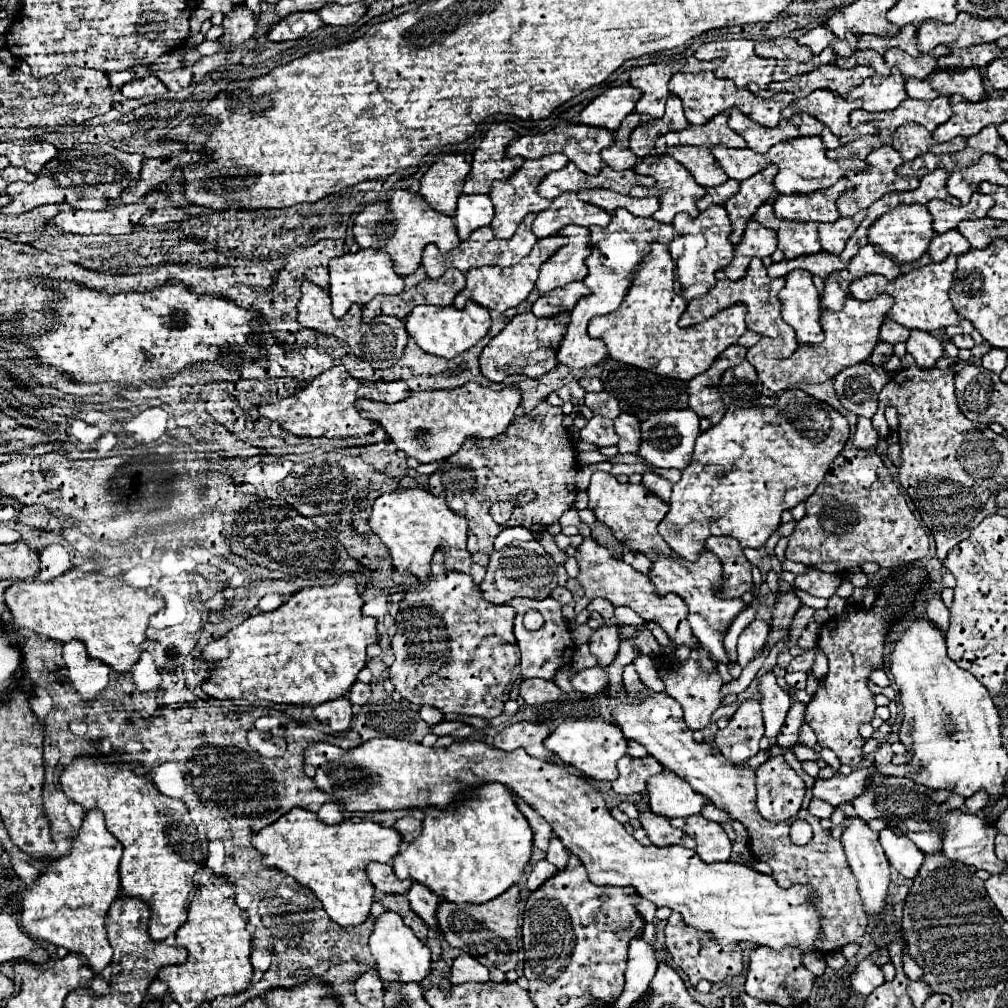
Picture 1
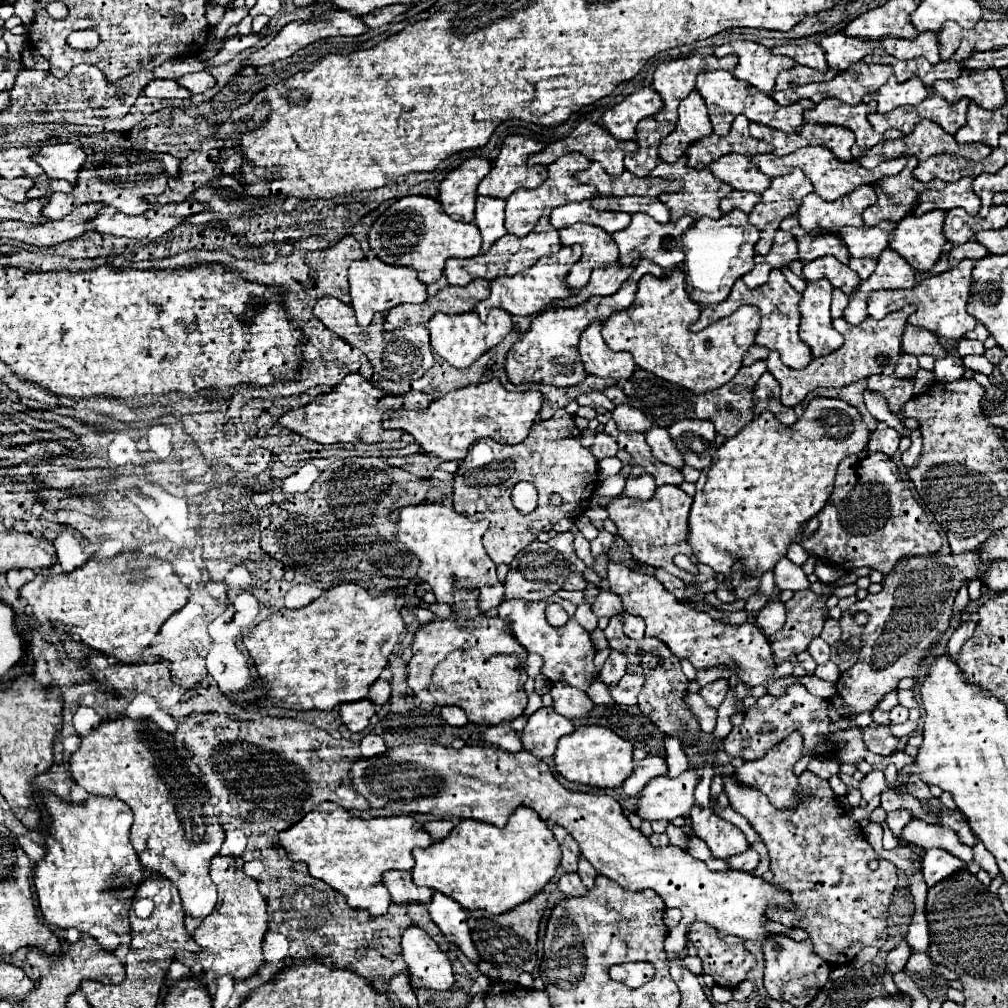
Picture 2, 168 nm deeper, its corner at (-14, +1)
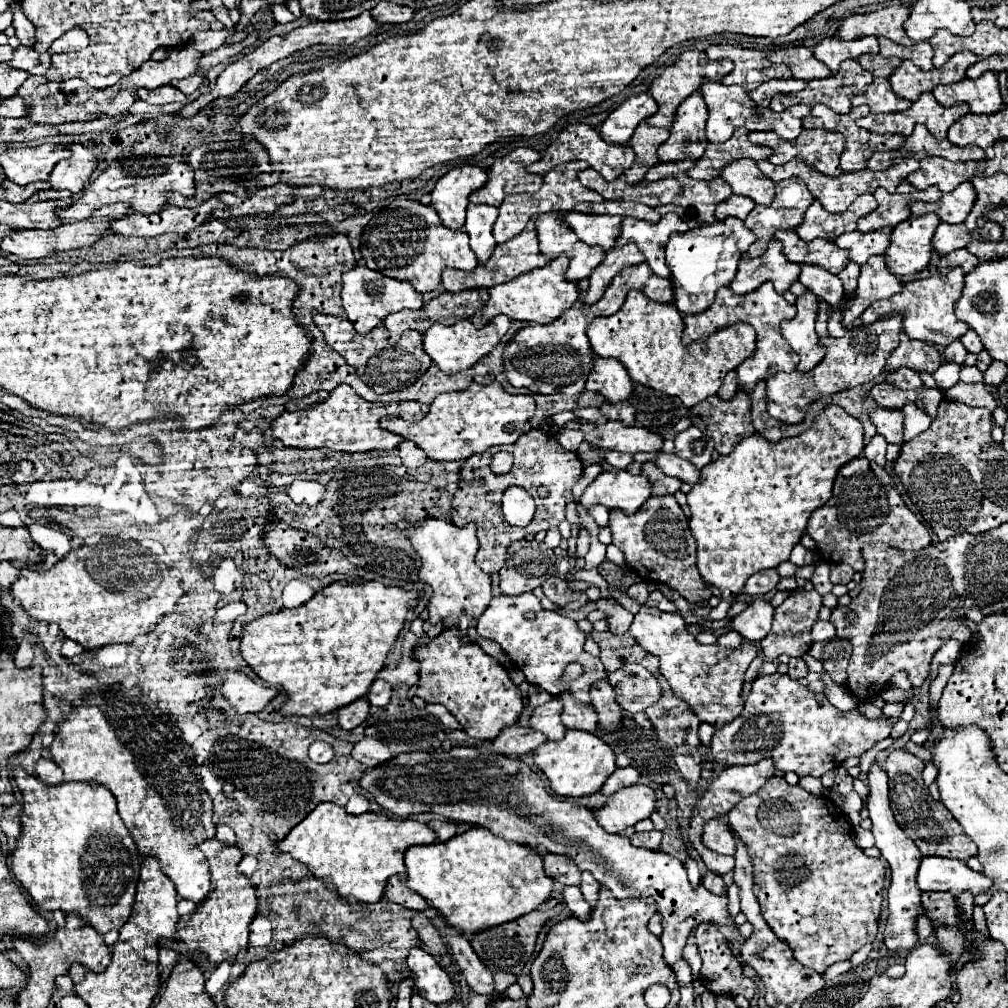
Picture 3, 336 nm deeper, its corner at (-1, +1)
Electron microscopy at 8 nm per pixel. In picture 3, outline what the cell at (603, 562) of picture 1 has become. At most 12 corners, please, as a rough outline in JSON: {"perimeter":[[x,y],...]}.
{"perimeter":[[641,603],[629,633],[659,657],[671,689],[713,727],[743,709],[759,653],[701,645],[679,613]]}

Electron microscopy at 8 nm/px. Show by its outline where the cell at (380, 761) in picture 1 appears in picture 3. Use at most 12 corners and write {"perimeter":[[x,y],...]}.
{"perimeter":[[401,753],[359,785],[393,815],[437,813],[571,857],[615,897],[653,897],[673,967],[727,893],[607,833],[517,757]]}

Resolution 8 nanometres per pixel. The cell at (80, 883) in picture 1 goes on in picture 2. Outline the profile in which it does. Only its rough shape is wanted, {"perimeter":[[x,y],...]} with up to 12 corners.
{"perimeter":[[116,797],[68,803],[34,867],[44,921],[130,945],[148,877]]}

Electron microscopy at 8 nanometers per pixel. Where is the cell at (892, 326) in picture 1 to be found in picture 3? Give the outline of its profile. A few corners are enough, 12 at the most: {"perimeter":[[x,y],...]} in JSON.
{"perimeter":[[901,333],[885,369],[933,373],[941,363],[935,345]]}

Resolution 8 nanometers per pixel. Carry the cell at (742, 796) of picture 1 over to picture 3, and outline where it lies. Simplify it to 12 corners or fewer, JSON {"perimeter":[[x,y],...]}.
{"perimeter":[[783,777],[727,813],[761,915],[823,973],[873,943],[885,867]]}

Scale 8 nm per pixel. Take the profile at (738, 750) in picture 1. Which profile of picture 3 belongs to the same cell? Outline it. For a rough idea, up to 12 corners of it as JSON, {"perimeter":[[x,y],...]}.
{"perimeter":[[787,673],[757,677],[711,757],[821,777],[889,737]]}

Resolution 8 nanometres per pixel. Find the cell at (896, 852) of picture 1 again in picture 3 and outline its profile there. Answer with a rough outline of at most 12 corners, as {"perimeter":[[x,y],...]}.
{"perimeter":[[923,857],[921,891],[979,895],[991,879],[959,859]]}

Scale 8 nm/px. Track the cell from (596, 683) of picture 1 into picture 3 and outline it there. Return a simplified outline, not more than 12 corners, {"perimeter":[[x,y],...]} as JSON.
{"perimeter":[[641,665],[609,673],[621,709],[647,709],[661,693]]}

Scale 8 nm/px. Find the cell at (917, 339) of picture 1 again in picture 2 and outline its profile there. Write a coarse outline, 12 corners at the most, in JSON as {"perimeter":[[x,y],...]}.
{"perimeter":[[958,355],[936,359],[938,381],[958,381],[964,363]]}

